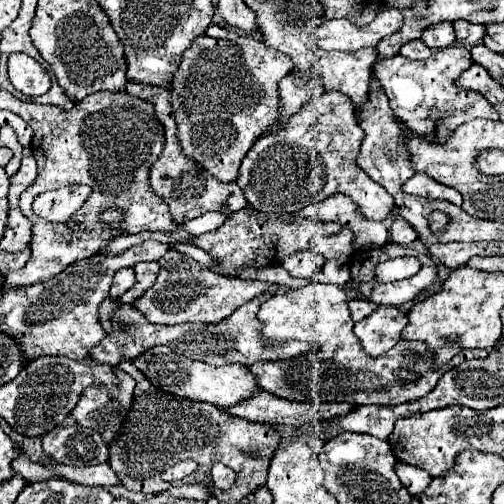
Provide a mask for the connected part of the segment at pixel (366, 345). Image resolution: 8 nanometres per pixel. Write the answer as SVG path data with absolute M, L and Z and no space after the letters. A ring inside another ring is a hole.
M376 305L378 309L366 319L366 325L356 325L354 333L362 345L362 351L370 357L380 357L396 345L402 329L408 323L408 315L396 307Z

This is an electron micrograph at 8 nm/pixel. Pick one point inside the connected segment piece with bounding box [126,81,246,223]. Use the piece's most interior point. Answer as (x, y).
(190, 191)

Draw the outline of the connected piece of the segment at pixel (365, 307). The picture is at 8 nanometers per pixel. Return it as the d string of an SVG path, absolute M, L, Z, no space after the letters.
M352 299L348 303L348 307L350 307L350 313L352 313L354 321L362 321L366 315L370 315L374 311L374 305L368 303L368 301L362 301L362 299Z

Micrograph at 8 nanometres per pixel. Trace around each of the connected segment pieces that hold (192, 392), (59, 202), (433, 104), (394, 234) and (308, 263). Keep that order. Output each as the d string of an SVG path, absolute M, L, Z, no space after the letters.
M164 345L152 347L152 351L150 349L144 351L142 355L134 357L132 363L136 369L140 369L144 373L144 377L148 381L152 381L152 385L160 387L162 391L168 391L172 395L186 397L192 401L206 401L216 407L230 407L234 403L250 397L254 391L258 391L256 379L244 365L214 367L208 363L200 363L200 361L186 359L182 355L176 355L170 351L170 347L164 347Z
M66 185L56 191L44 191L34 199L32 209L46 221L66 223L80 209L90 193L92 187L84 185Z
M452 45L444 49L436 49L424 61L412 61L398 55L378 59L374 63L374 77L384 89L394 115L408 125L408 129L428 137L444 141L448 135L462 123L472 121L476 117L484 119L500 119L496 109L486 101L484 95L470 89L458 89L456 79L470 69L472 59L470 51L462 45Z
M394 207L394 211L392 211L392 215L394 215L394 223L392 223L392 227L390 227L390 239L392 239L394 243L400 243L400 245L412 243L412 241L418 237L416 231L406 223L406 219L400 215L400 211L396 211L396 207Z
M296 251L296 255L288 255L280 265L292 275L292 277L304 277L310 279L314 277L320 269L322 263L326 263L326 257L316 251Z

